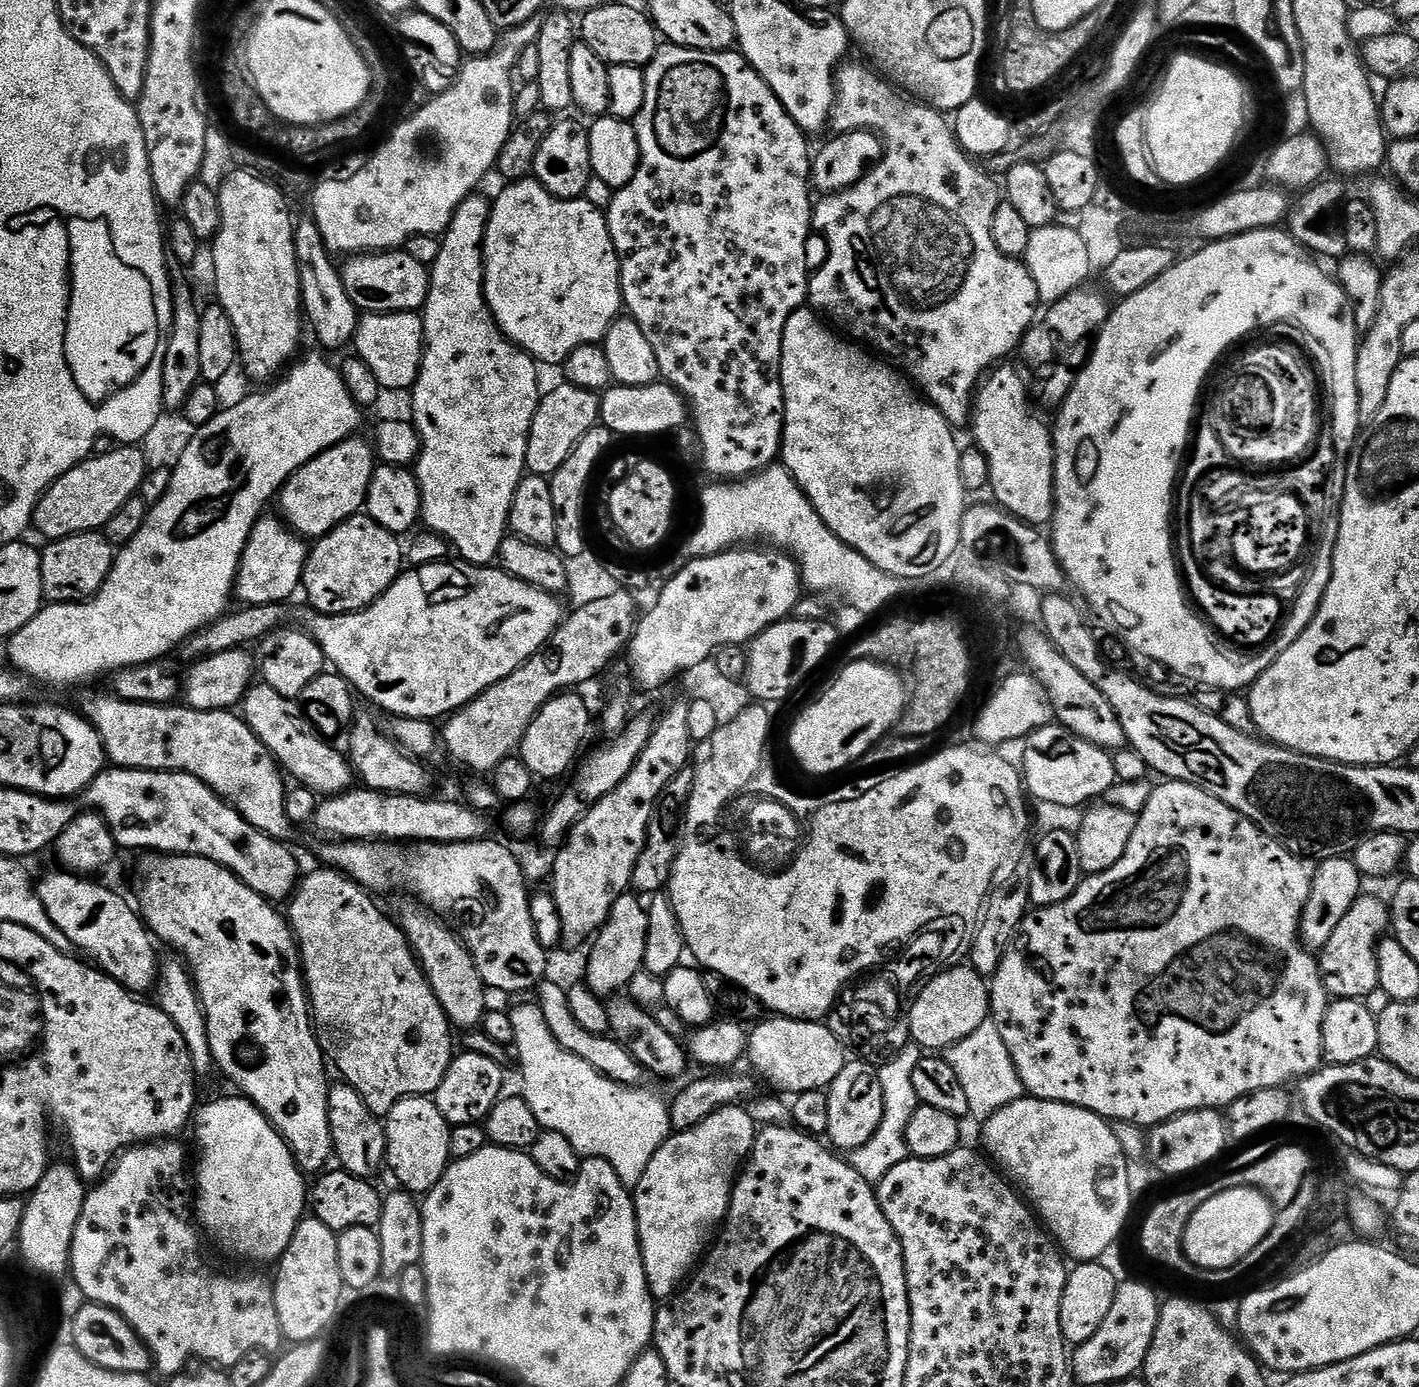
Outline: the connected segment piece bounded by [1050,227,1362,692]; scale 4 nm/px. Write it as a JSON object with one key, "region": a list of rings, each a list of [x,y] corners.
{"region":[[[1283,227],[1254,230],[1253,232],[1247,232],[1246,234],[1231,236],[1225,240],[1214,240],[1205,243],[1200,247],[1204,248],[1198,249],[1197,252],[1193,254],[1193,256],[1188,256],[1185,258],[1185,260],[1184,257],[1177,259],[1176,263],[1172,265],[1172,268],[1170,270],[1166,270],[1166,274],[1162,274],[1158,278],[1154,278],[1154,282],[1150,282],[1150,286],[1146,286],[1142,290],[1138,290],[1134,295],[1123,297],[1123,299],[1117,303],[1120,305],[1118,305],[1117,308],[1115,305],[1115,307],[1111,309],[1108,321],[1104,323],[1103,328],[1100,329],[1098,335],[1095,337],[1094,343],[1096,343],[1096,345],[1094,345],[1092,348],[1092,357],[1090,357],[1089,360],[1085,362],[1084,369],[1082,369],[1081,372],[1077,371],[1075,373],[1072,382],[1072,389],[1068,391],[1068,395],[1064,397],[1062,403],[1059,405],[1058,411],[1060,411],[1060,413],[1058,413],[1056,416],[1056,424],[1054,420],[1052,448],[1056,452],[1056,457],[1054,458],[1054,498],[1056,499],[1056,505],[1052,511],[1050,543],[1052,545],[1052,549],[1054,550],[1054,554],[1056,555],[1056,561],[1060,563],[1060,568],[1064,572],[1067,583],[1072,583],[1073,586],[1076,587],[1082,595],[1084,595],[1085,602],[1088,603],[1090,607],[1096,608],[1097,614],[1100,615],[1102,619],[1109,620],[1109,622],[1112,623],[1118,631],[1120,631],[1121,638],[1124,639],[1125,642],[1128,643],[1138,655],[1145,656],[1146,659],[1153,660],[1154,663],[1161,664],[1161,666],[1164,668],[1169,668],[1169,670],[1172,671],[1174,675],[1181,676],[1181,678],[1184,680],[1193,680],[1193,685],[1203,686],[1207,689],[1218,688],[1226,692],[1240,692],[1241,690],[1247,689],[1249,685],[1251,685],[1252,681],[1260,675],[1262,671],[1262,664],[1259,664],[1259,662],[1256,661],[1256,658],[1244,658],[1244,661],[1242,661],[1241,664],[1239,664],[1239,662],[1236,660],[1231,660],[1231,658],[1228,657],[1227,654],[1224,653],[1214,641],[1212,641],[1213,633],[1210,631],[1209,625],[1205,623],[1203,619],[1200,619],[1200,621],[1196,617],[1192,616],[1190,609],[1184,608],[1184,592],[1186,596],[1186,588],[1183,583],[1180,583],[1181,585],[1176,584],[1176,572],[1178,576],[1178,556],[1175,551],[1168,552],[1168,488],[1175,489],[1178,484],[1178,468],[1176,472],[1176,448],[1183,446],[1184,432],[1188,432],[1192,428],[1192,415],[1194,415],[1196,412],[1196,399],[1198,399],[1200,396],[1200,387],[1203,386],[1204,379],[1206,379],[1208,376],[1208,371],[1210,371],[1211,368],[1215,366],[1216,359],[1218,359],[1219,356],[1222,355],[1223,352],[1235,342],[1235,340],[1240,340],[1243,338],[1243,336],[1250,335],[1251,332],[1255,330],[1255,328],[1264,328],[1267,326],[1267,324],[1284,324],[1287,322],[1287,320],[1289,320],[1290,323],[1297,324],[1297,326],[1300,327],[1306,335],[1313,336],[1313,338],[1316,339],[1318,343],[1320,343],[1320,348],[1322,351],[1324,351],[1325,358],[1328,359],[1328,380],[1330,383],[1332,383],[1332,437],[1330,437],[1330,443],[1332,447],[1336,449],[1337,457],[1347,457],[1349,453],[1351,453],[1352,449],[1355,448],[1356,442],[1359,440],[1362,431],[1360,415],[1358,414],[1358,382],[1356,382],[1358,375],[1358,350],[1360,349],[1362,336],[1361,333],[1356,331],[1356,309],[1348,300],[1348,296],[1342,290],[1340,283],[1333,279],[1329,273],[1328,277],[1327,274],[1324,273],[1318,265],[1316,265],[1317,257],[1313,255],[1313,253],[1309,252],[1308,249],[1303,248],[1303,246],[1299,244],[1299,242],[1297,242],[1297,240],[1294,239],[1294,237],[1292,237],[1292,235],[1289,234],[1289,232],[1287,232],[1287,230],[1285,230]]]}

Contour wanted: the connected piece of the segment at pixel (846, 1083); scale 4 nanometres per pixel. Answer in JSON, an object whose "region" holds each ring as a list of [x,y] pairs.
{"region":[[[849,1059],[845,1063],[844,1069],[838,1074],[838,1078],[834,1078],[834,1082],[826,1091],[830,1102],[830,1126],[826,1133],[827,1143],[841,1153],[855,1153],[858,1146],[864,1146],[866,1142],[870,1142],[870,1138],[874,1136],[874,1130],[878,1130],[878,1122],[882,1122],[884,1103],[882,1102],[882,1086],[877,1069],[863,1064],[860,1060]]]}

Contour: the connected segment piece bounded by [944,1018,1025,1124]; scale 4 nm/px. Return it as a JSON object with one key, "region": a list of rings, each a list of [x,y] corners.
{"region":[[[991,1018],[984,1020],[973,1034],[945,1049],[944,1057],[965,1088],[968,1116],[978,1124],[983,1124],[1006,1105],[1023,1099],[1025,1090],[1021,1078],[1014,1069],[1013,1059],[1002,1040],[1002,1034]]]}

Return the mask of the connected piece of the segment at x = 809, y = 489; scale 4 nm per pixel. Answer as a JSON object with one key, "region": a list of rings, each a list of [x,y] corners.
{"region":[[[811,307],[797,308],[786,322],[786,330],[782,334],[782,362],[780,363],[780,381],[784,391],[784,437],[780,443],[780,456],[783,467],[794,478],[794,482],[806,494],[806,498],[818,510],[822,522],[830,526],[830,530],[846,546],[858,550],[878,570],[891,576],[898,576],[905,582],[923,581],[938,566],[948,563],[957,555],[960,548],[960,526],[962,514],[966,507],[966,493],[962,474],[960,473],[961,445],[956,445],[956,436],[953,425],[949,424],[932,404],[924,399],[923,395],[899,371],[891,368],[891,363],[871,356],[871,351],[863,352],[855,343],[843,340]]]}

